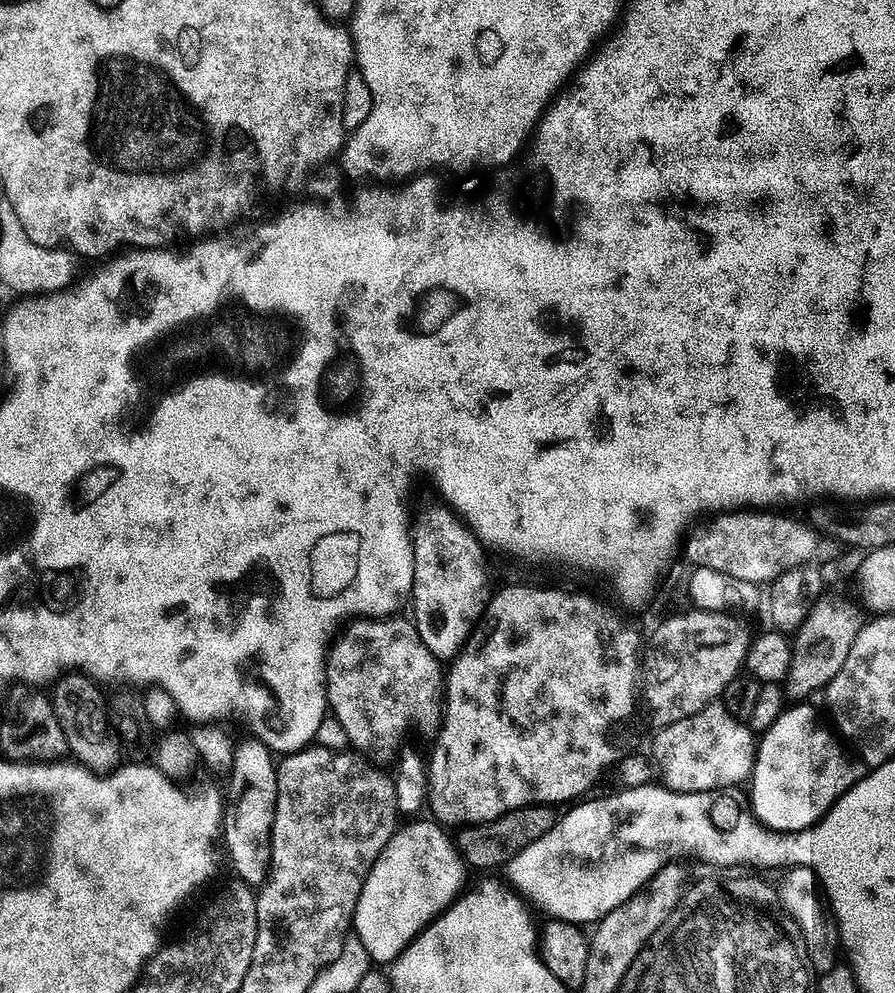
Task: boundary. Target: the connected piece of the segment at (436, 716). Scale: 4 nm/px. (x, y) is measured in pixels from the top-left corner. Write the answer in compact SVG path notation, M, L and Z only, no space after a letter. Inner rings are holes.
M396 614L391 618L356 618L351 621L339 633L340 638L335 639L334 645L331 647L328 659L326 661L326 679L328 681L328 707L335 723L342 726L342 730L346 730L348 735L348 743L357 753L367 753L369 757L377 758L376 756L388 756L400 744L400 739L408 732L408 727L413 724L420 732L435 733L442 724L442 701L446 696L446 688L442 683L442 661L440 657L428 649L426 642L422 642L422 638L418 634L415 623L411 619L403 620L403 615Z

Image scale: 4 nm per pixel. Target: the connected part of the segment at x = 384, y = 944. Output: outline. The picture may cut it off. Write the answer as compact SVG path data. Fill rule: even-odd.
M431 818L416 820L405 828L404 825L397 827L374 866L370 866L370 874L366 874L366 882L362 882L362 894L358 894L352 928L362 940L373 965L391 965L405 952L412 939L465 891L466 861L453 837L447 834Z

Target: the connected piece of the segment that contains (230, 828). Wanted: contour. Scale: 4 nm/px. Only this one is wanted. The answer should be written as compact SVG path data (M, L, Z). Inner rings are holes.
M247 739L235 745L232 755L232 781L222 808L222 844L228 847L228 856L238 871L267 873L272 862L272 827L276 825L277 761L272 749L260 740Z

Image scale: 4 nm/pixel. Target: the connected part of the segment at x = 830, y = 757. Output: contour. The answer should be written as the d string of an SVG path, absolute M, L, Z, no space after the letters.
M793 703L759 737L750 777L750 806L757 819L776 832L799 833L818 823L834 801L864 777L864 761L845 747L841 737L827 723L824 725L820 716L810 703Z

